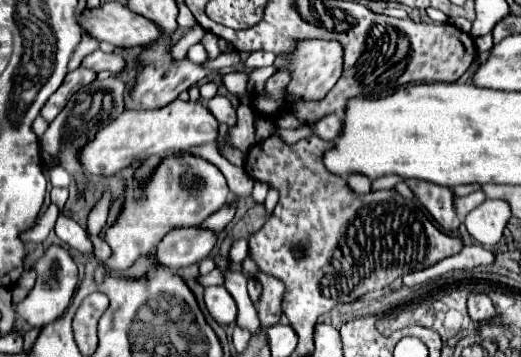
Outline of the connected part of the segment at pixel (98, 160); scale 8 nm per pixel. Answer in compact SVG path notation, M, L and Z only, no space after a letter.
M175 99L161 109L125 111L125 115L121 115L109 127L103 127L97 133L97 139L93 139L93 143L85 145L85 151L81 151L81 163L89 171L89 175L113 177L133 161L143 161L145 157L161 155L169 149L185 151L189 147L215 143L217 137L219 123L203 101Z

